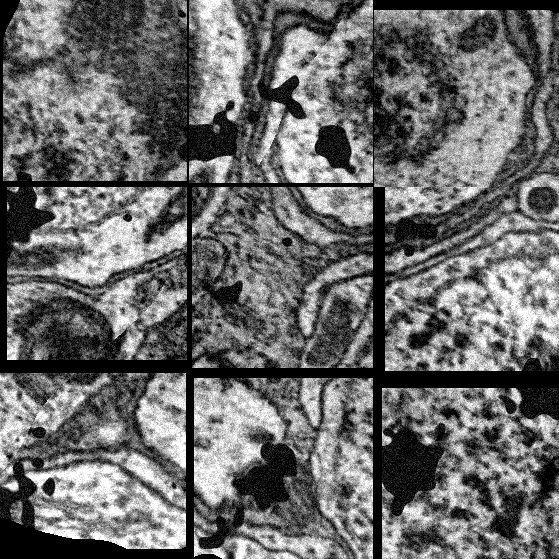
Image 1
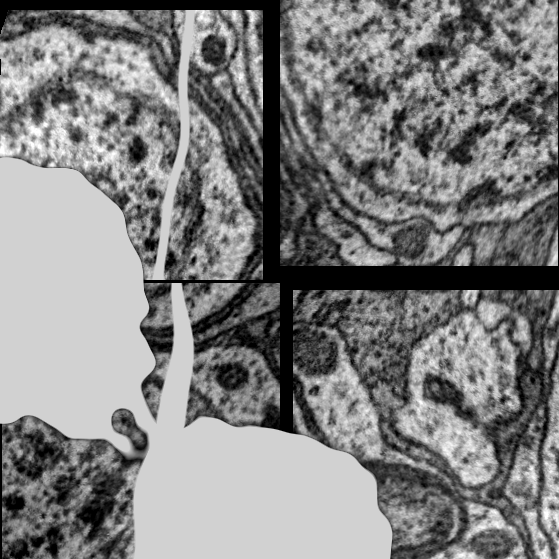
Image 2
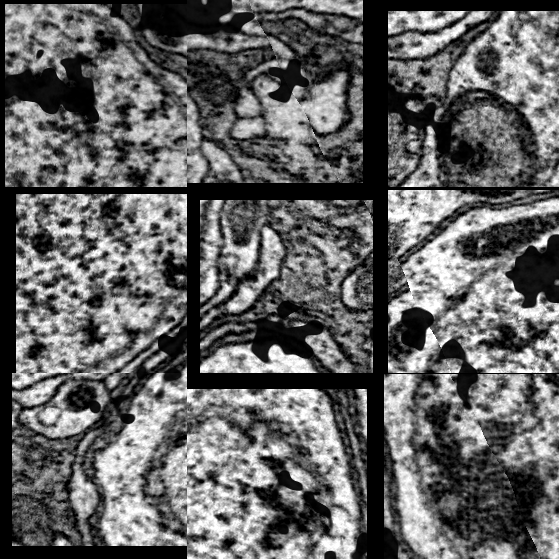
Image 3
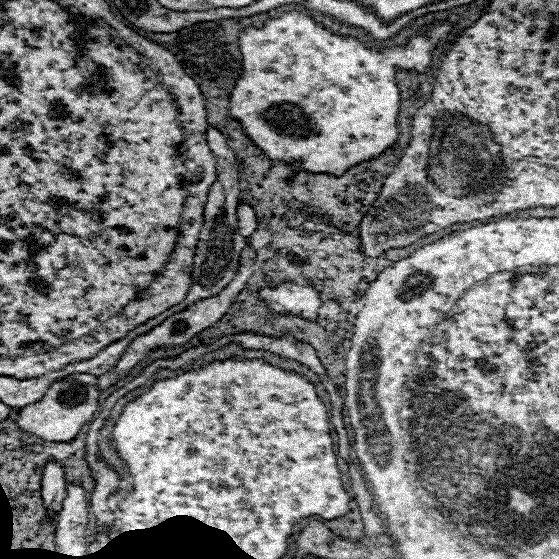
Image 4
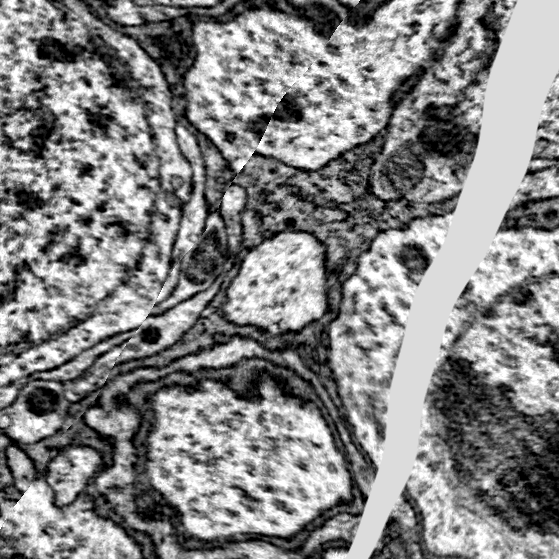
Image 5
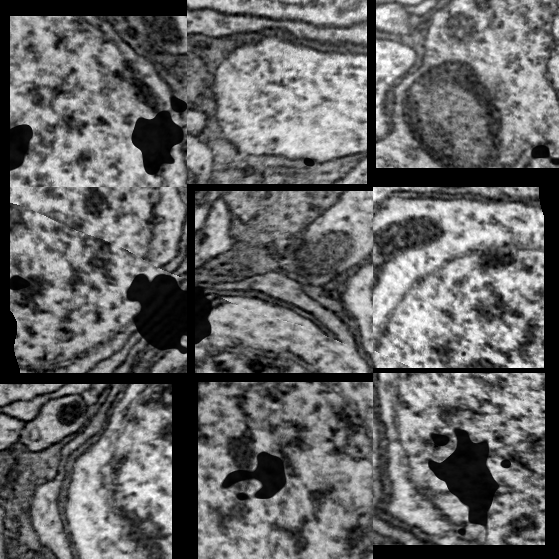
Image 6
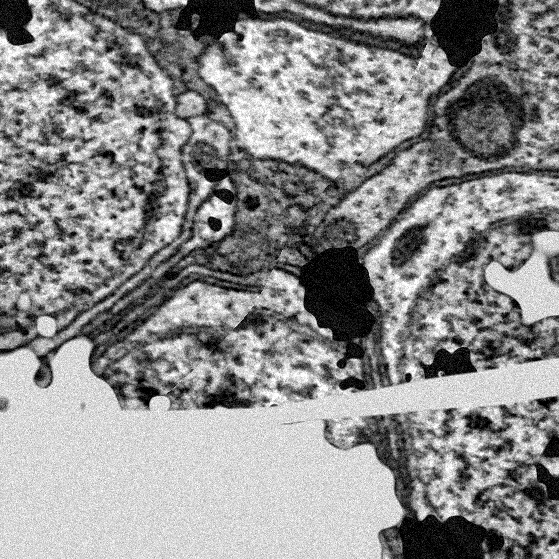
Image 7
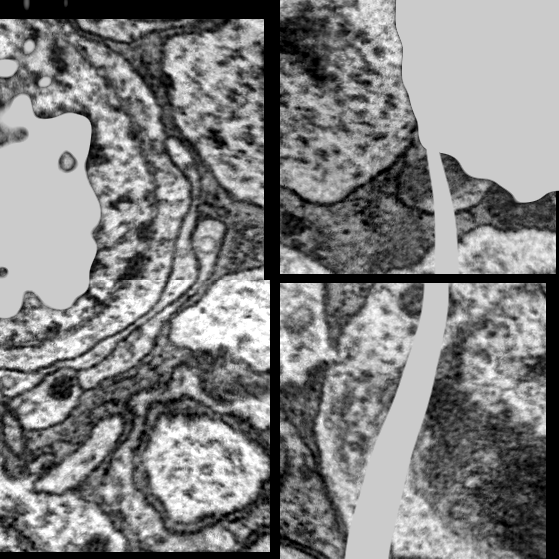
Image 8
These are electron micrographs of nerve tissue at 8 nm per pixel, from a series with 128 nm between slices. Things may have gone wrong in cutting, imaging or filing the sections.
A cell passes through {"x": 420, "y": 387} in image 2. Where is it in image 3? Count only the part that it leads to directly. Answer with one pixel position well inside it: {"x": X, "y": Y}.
{"x": 289, "y": 109}

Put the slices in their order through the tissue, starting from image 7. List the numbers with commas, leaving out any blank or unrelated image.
7, 6, 2, 3, 1, 4, 5, 8

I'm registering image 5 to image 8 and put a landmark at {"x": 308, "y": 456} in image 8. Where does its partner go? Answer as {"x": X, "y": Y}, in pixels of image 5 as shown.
{"x": 349, "y": 438}

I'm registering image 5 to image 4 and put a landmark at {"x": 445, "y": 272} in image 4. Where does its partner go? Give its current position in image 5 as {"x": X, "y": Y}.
{"x": 428, "y": 245}

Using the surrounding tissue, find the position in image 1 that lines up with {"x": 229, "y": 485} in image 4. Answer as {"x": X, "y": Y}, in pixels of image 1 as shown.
{"x": 408, "y": 95}

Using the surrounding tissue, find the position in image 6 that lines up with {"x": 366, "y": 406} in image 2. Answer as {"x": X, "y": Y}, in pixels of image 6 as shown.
{"x": 355, "y": 172}

